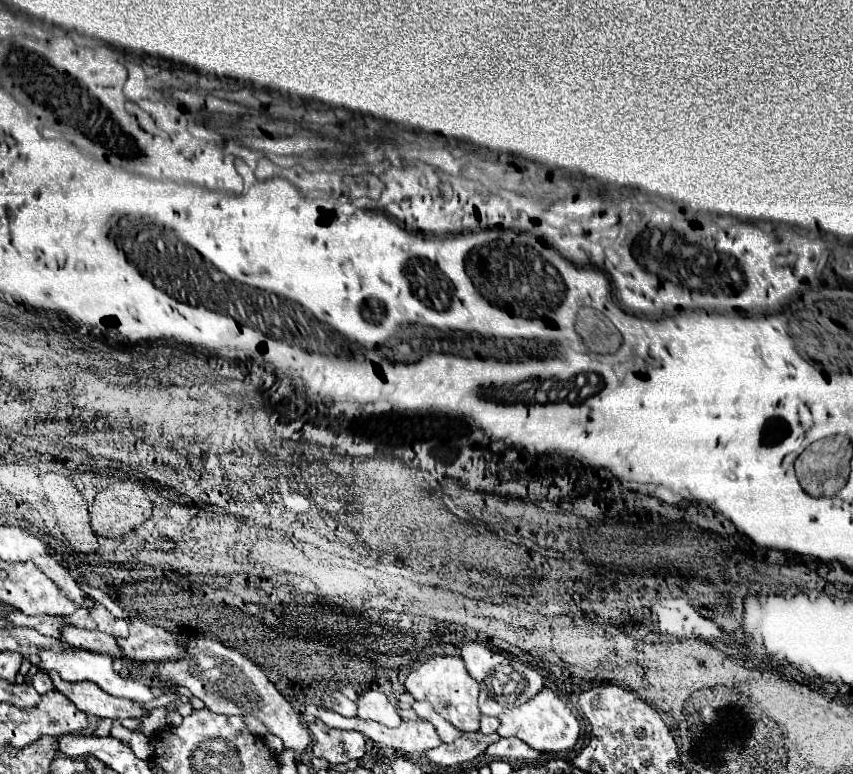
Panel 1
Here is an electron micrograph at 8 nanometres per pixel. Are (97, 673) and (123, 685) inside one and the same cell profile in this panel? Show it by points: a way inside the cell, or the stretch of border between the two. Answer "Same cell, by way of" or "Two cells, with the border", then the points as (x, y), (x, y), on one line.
Same cell, by way of (98, 673)

